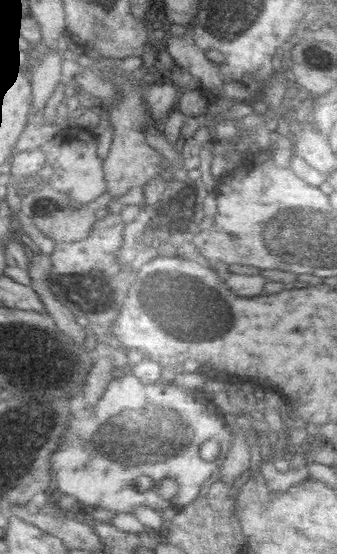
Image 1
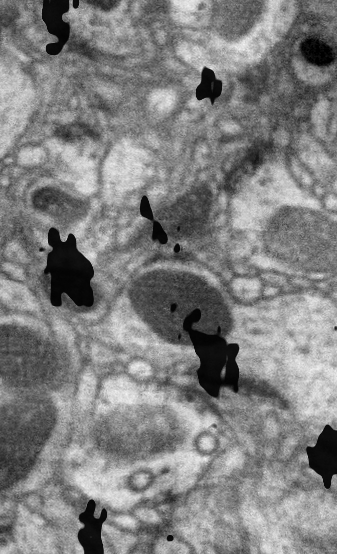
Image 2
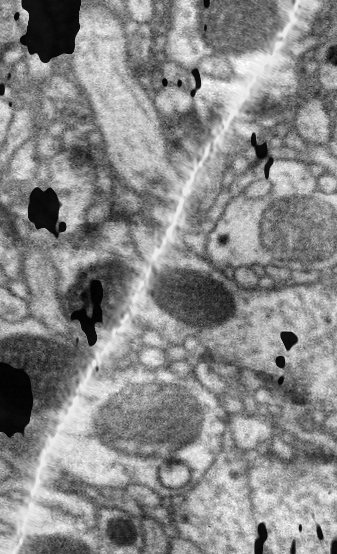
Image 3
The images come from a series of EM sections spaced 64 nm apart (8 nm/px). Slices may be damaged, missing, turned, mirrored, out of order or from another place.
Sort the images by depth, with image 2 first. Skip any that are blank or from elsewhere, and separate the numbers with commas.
2, 1, 3

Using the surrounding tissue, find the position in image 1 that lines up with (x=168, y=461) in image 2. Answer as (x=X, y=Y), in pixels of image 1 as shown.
(x=171, y=467)

